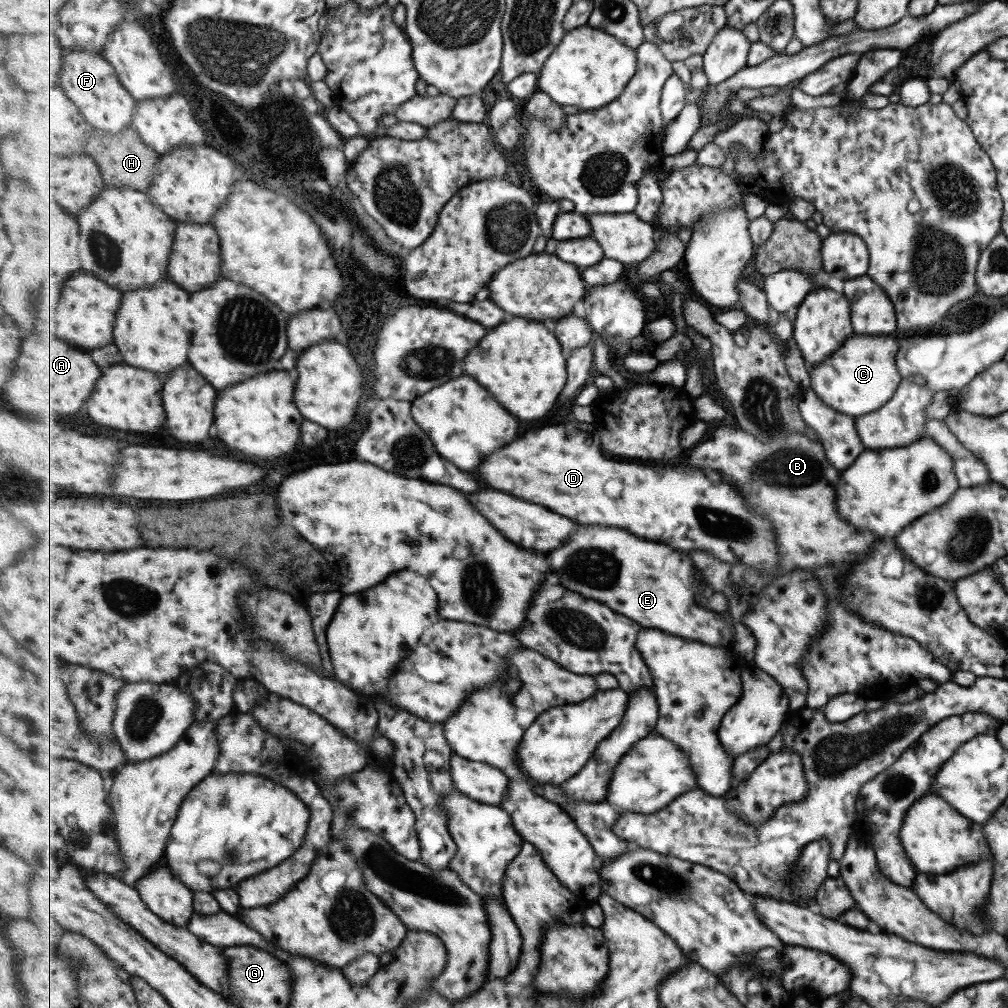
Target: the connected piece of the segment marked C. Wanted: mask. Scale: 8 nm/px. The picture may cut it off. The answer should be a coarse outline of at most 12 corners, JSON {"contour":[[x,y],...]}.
{"contour":[[852,334],[811,365],[810,388],[852,418],[903,375],[893,336]]}

